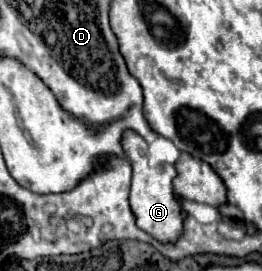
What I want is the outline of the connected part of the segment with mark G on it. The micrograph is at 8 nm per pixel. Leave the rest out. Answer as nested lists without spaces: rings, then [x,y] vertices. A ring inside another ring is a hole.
[[[124,130],[122,136],[122,148],[124,156],[132,164],[132,192],[130,192],[130,206],[136,216],[136,224],[154,236],[160,242],[174,242],[182,234],[182,222],[184,222],[184,212],[180,206],[178,196],[172,192],[172,180],[176,176],[174,166],[162,164],[152,168],[148,164],[148,144],[142,136],[138,136],[132,130]]]

